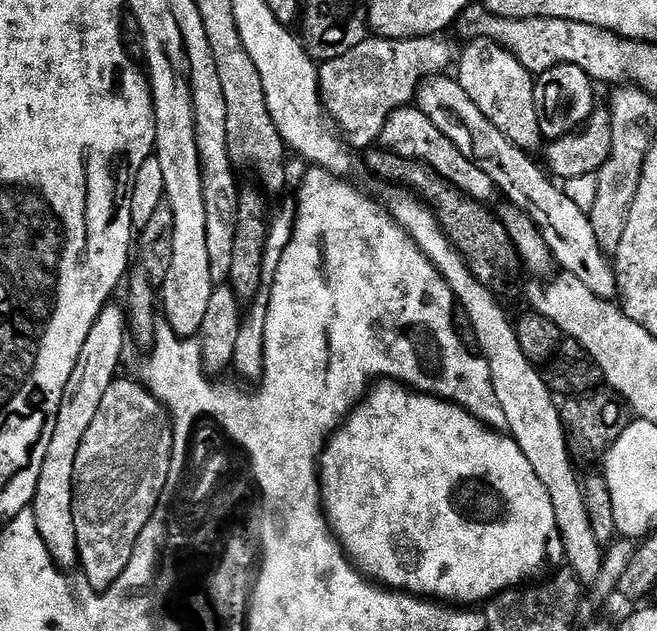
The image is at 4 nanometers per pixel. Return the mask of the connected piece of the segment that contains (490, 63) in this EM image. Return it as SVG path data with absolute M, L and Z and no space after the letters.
M474 40L465 45L464 53L461 56L459 53L458 56L458 81L462 90L512 144L523 150L533 150L532 148L536 147L539 149L542 137L538 126L538 114L534 110L533 73L527 72L512 52L506 51L492 40Z

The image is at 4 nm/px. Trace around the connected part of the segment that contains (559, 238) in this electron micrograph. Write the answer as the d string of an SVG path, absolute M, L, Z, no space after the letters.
M527 151L519 158L512 156L512 164L504 164L504 168L508 168L508 180L504 180L504 186L499 191L502 193L504 189L512 188L512 192L515 192L512 199L515 207L523 208L529 218L540 227L540 233L544 235L544 241L552 252L553 261L563 271L583 277L592 260L601 259L602 256L591 228L589 213L574 206L574 202L570 202L570 198L566 198L559 187L552 188L553 181L546 175L545 169L537 164L531 160Z

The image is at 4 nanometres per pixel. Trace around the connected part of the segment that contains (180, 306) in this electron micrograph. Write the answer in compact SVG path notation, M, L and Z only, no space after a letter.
M172 9L168 12L160 12L160 16L148 16L152 24L144 24L144 16L140 16L140 12L130 12L130 14L142 38L143 59L152 56L152 66L146 70L146 80L152 90L152 105L156 111L154 160L160 163L160 176L164 179L164 192L168 195L166 203L172 209L172 261L170 270L162 277L163 319L178 335L192 338L199 333L202 318L206 318L214 285L210 274L210 254L206 254L206 202L203 201L203 178L200 173L202 148L196 145L198 125L194 122L192 92L188 89L188 77L180 80L180 76L176 76L176 68L172 68L172 60L180 60L180 56L185 56L185 44L182 42L181 30L178 29L178 22Z

